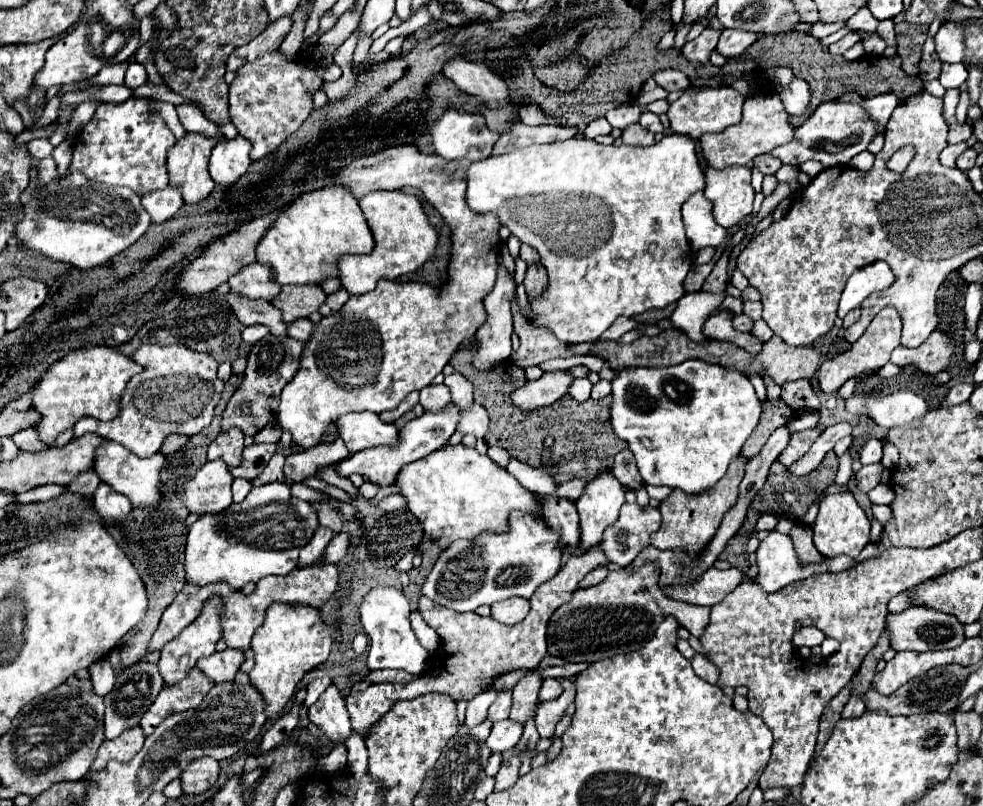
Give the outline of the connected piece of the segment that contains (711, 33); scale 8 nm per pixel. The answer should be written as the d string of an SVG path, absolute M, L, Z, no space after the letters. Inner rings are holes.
M707 26L695 40L691 40L691 42L687 42L683 46L683 56L689 62L707 62L709 60L709 54L717 46L719 34L721 34L721 30L715 30L711 26Z

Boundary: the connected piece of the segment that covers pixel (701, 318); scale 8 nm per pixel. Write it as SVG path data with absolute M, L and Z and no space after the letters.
M703 290L693 292L693 294L685 294L677 302L675 312L671 314L671 322L677 328L681 328L683 332L687 332L687 336L693 342L707 342L701 328L703 328L707 316L711 314L711 310L721 306L723 298L725 298L725 294L707 294Z

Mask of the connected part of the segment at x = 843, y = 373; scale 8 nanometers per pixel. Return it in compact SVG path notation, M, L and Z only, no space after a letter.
M887 306L873 318L873 322L865 330L865 334L855 342L855 348L851 348L849 352L837 354L835 358L825 360L821 364L819 376L817 376L820 389L827 394L831 394L843 386L849 378L855 378L855 376L859 376L863 372L877 370L877 368L885 366L889 362L889 358L891 358L891 352L899 346L899 338L901 338L899 312L895 308L891 308L891 306Z

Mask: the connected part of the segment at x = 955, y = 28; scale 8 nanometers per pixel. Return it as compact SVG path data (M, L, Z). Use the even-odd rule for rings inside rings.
M947 22L939 28L935 36L935 46L939 60L945 64L955 64L963 60L963 26Z

